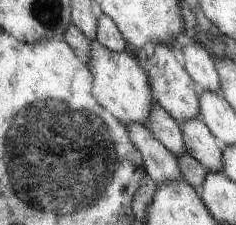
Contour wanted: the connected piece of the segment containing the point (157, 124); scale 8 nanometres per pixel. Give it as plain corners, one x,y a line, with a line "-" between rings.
160,104
151,107
146,125
153,136
167,147
176,157
186,154
185,140
181,124
169,114

